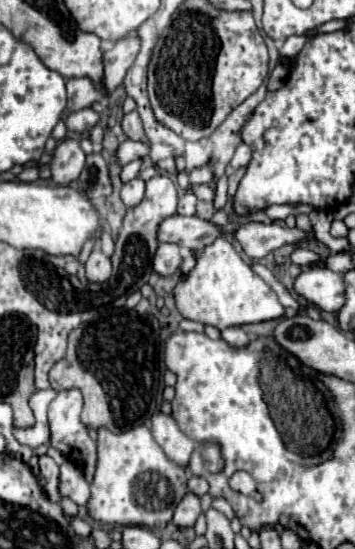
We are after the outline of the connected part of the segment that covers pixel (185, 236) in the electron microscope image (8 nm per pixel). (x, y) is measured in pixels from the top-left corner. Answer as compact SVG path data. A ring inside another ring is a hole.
M172 215L164 219L164 223L160 223L158 227L158 241L174 243L192 251L202 251L218 237L220 237L218 227L196 215L192 217Z

